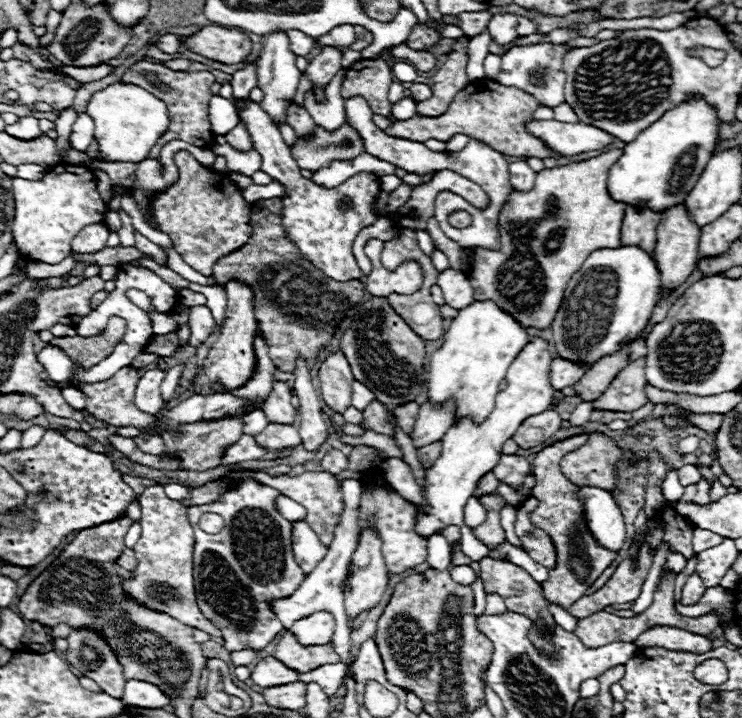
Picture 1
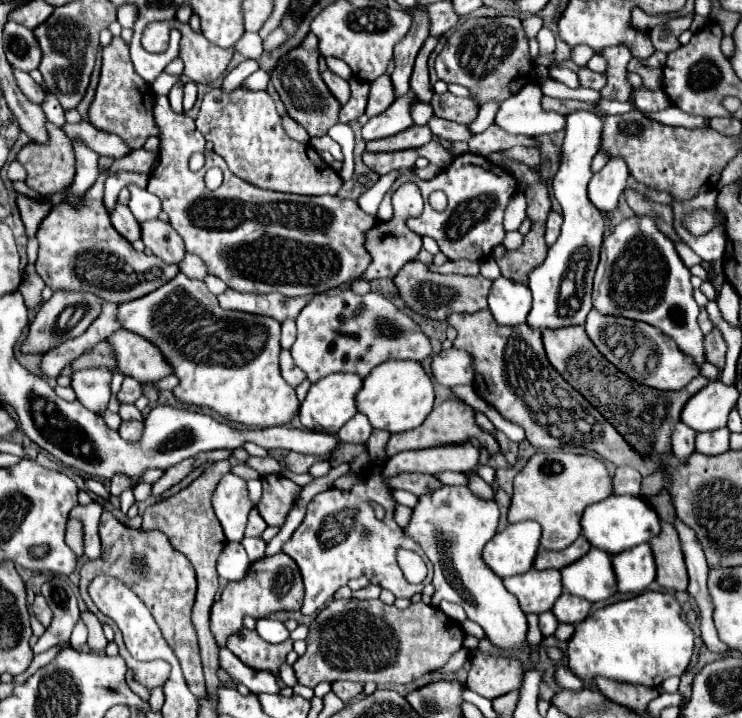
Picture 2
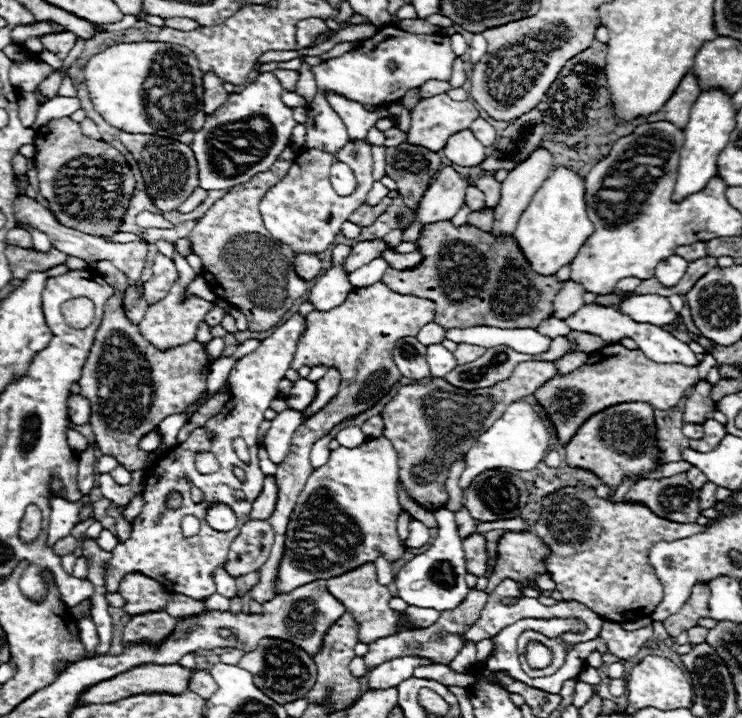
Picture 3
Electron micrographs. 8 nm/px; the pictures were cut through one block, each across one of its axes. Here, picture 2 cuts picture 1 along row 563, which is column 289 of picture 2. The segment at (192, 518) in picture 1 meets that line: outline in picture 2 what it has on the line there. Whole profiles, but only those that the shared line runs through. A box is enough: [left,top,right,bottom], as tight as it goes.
[148,96,376,296]

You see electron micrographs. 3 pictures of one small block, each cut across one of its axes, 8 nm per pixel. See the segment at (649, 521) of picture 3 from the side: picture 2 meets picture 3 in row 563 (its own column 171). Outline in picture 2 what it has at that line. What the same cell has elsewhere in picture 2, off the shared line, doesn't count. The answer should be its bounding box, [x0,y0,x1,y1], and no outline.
[80,512,206,696]

